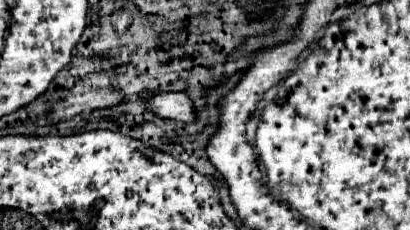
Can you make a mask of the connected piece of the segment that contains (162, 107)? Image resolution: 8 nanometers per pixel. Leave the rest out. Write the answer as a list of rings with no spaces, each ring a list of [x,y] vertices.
[[[163,92],[149,96],[147,106],[161,118],[179,120],[179,122],[195,122],[195,106],[185,92]]]

